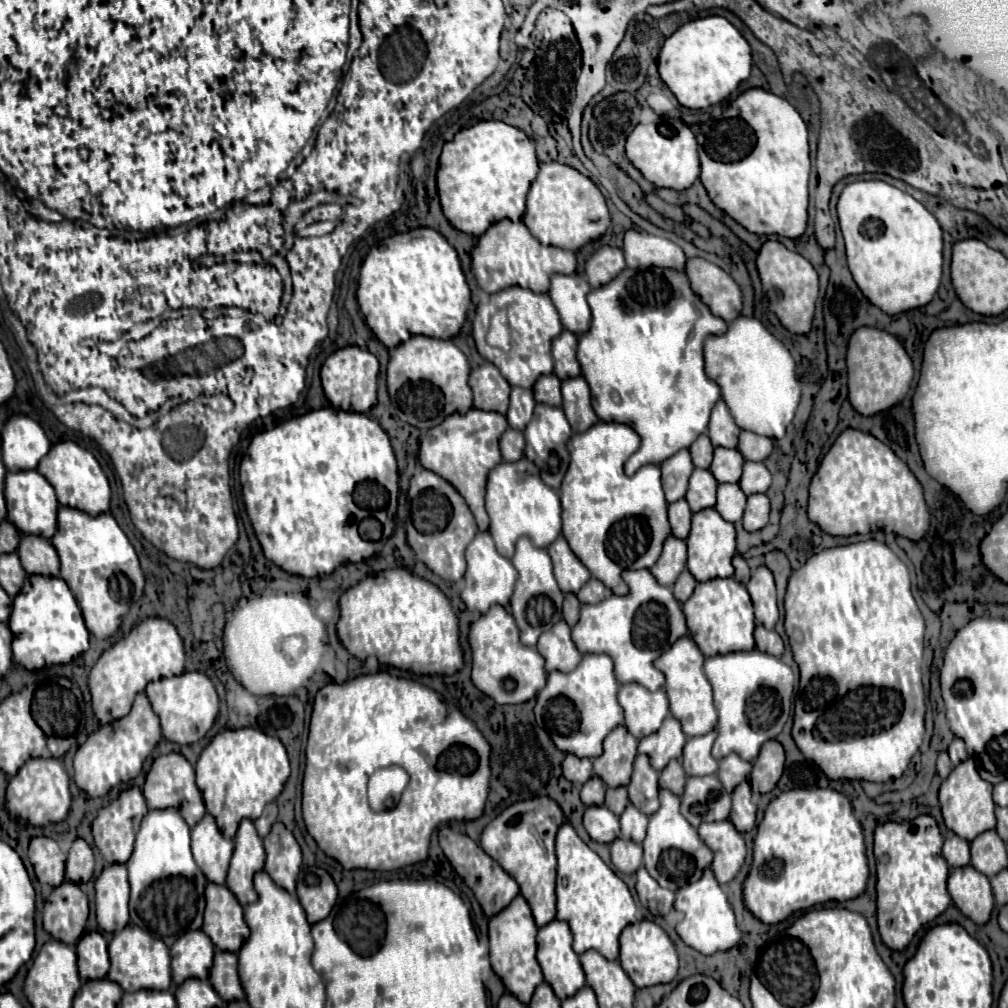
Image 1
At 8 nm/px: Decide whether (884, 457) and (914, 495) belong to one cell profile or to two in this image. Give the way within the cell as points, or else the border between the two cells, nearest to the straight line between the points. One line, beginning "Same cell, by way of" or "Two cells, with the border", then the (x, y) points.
Same cell, by way of (905, 471)

